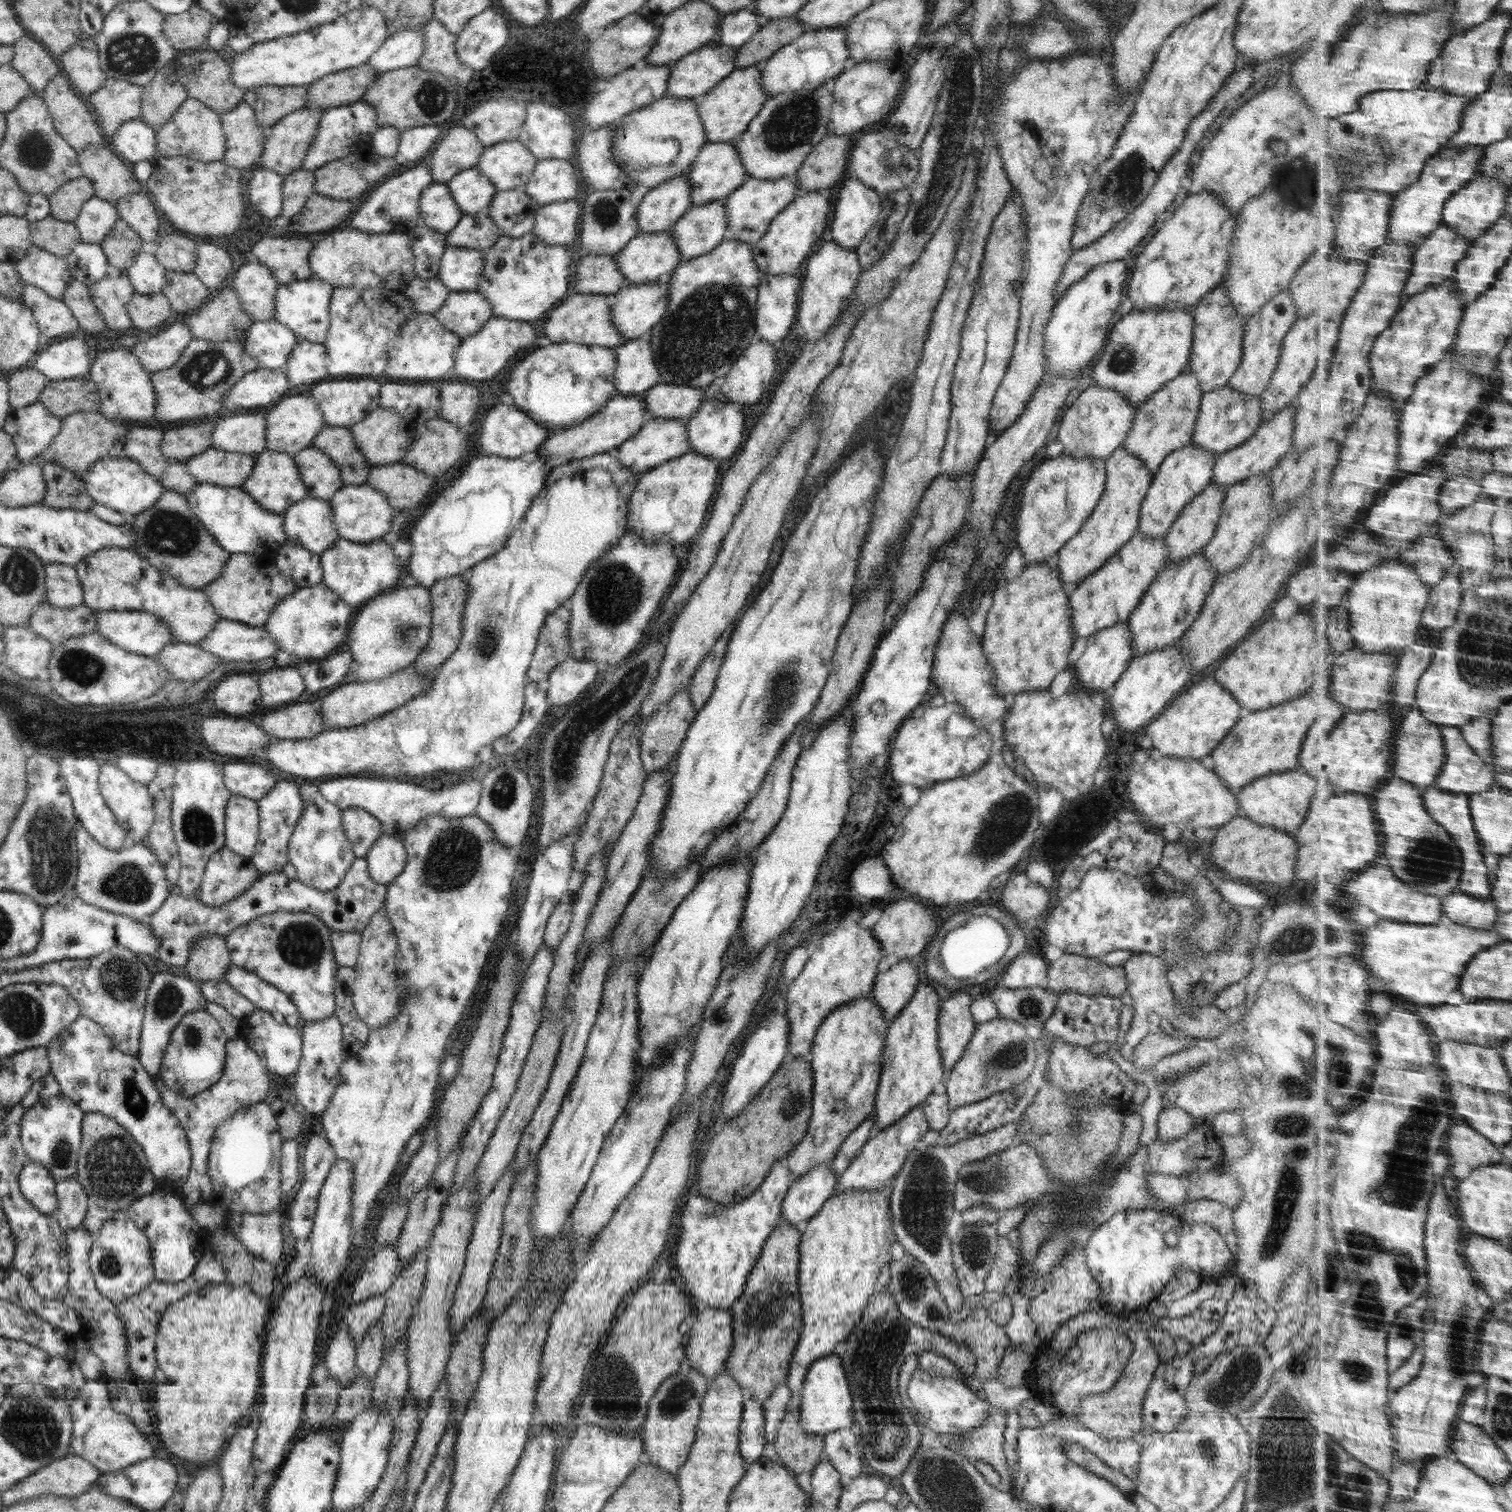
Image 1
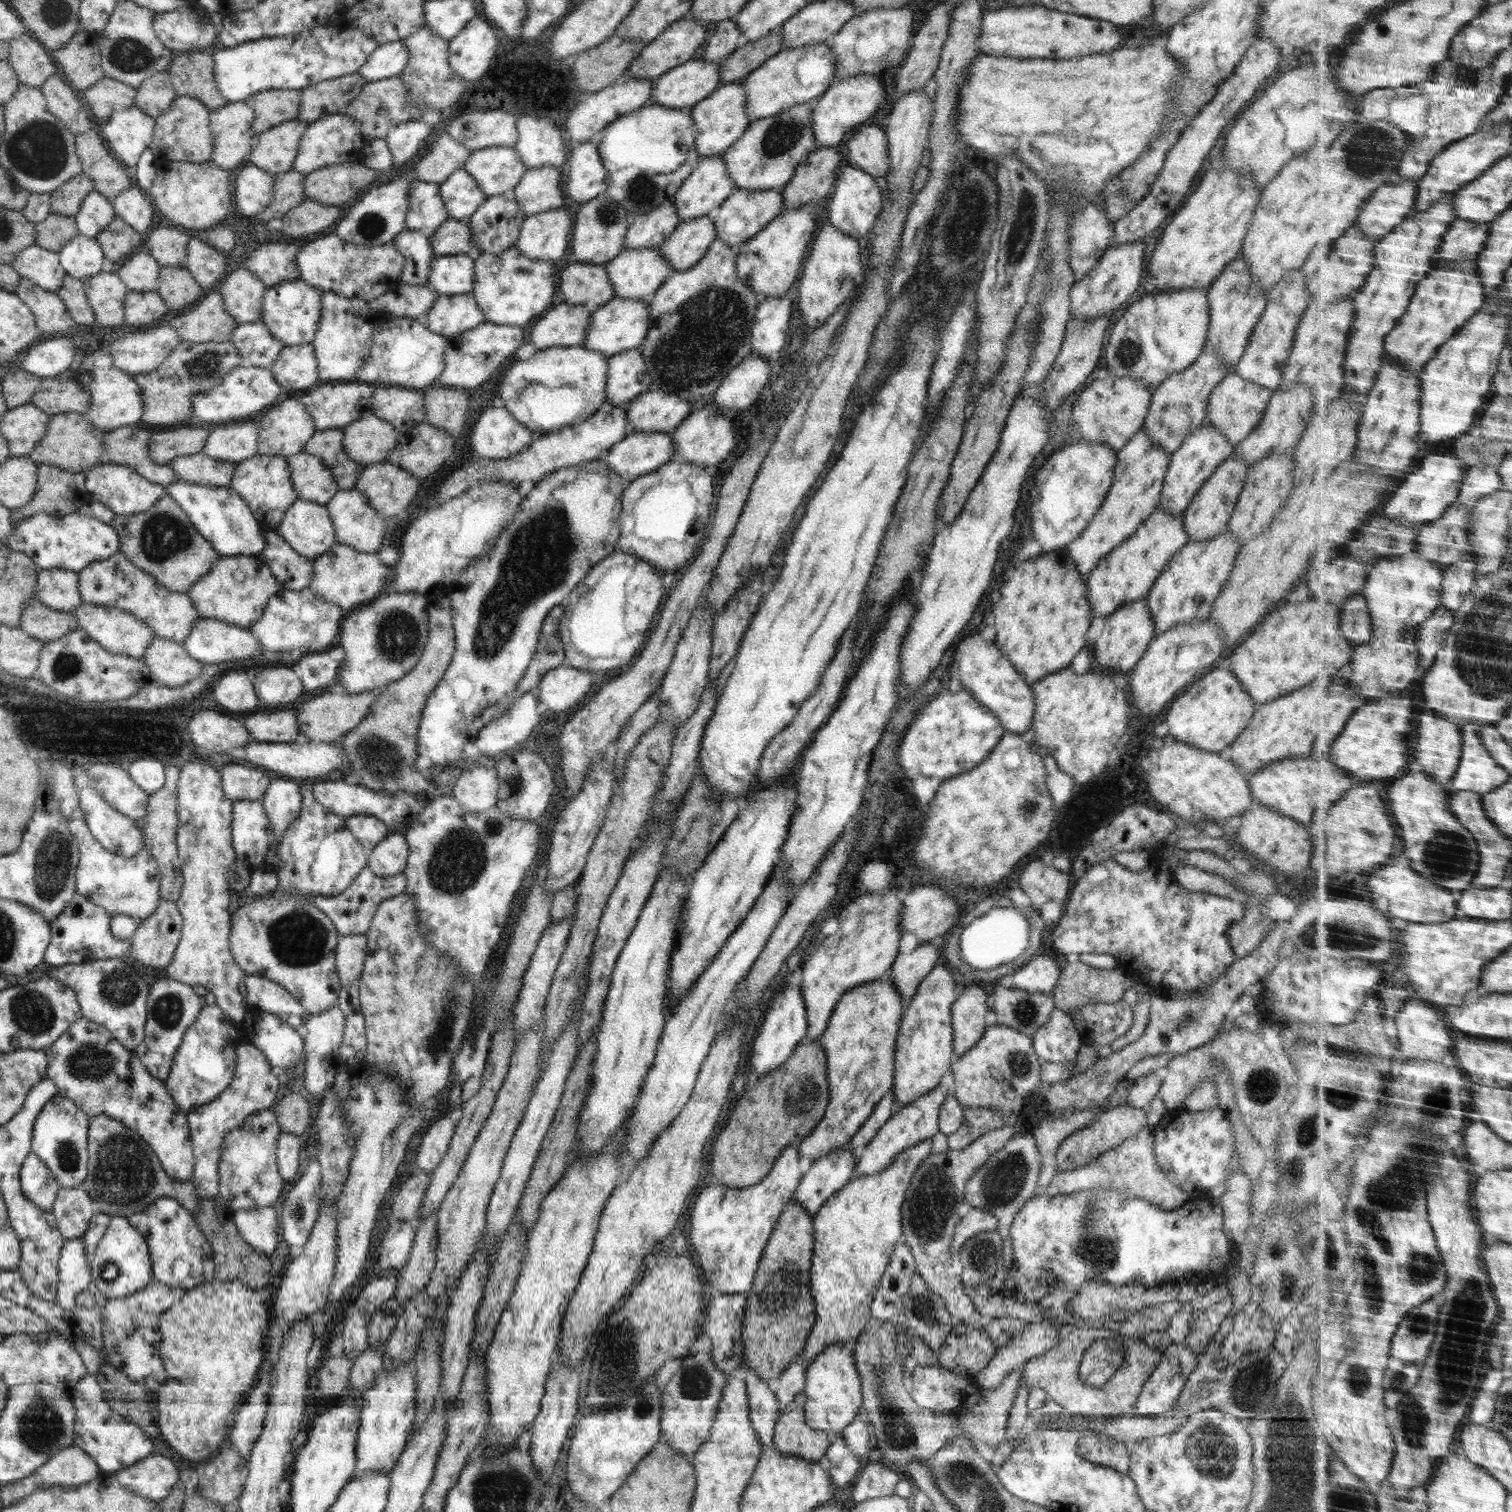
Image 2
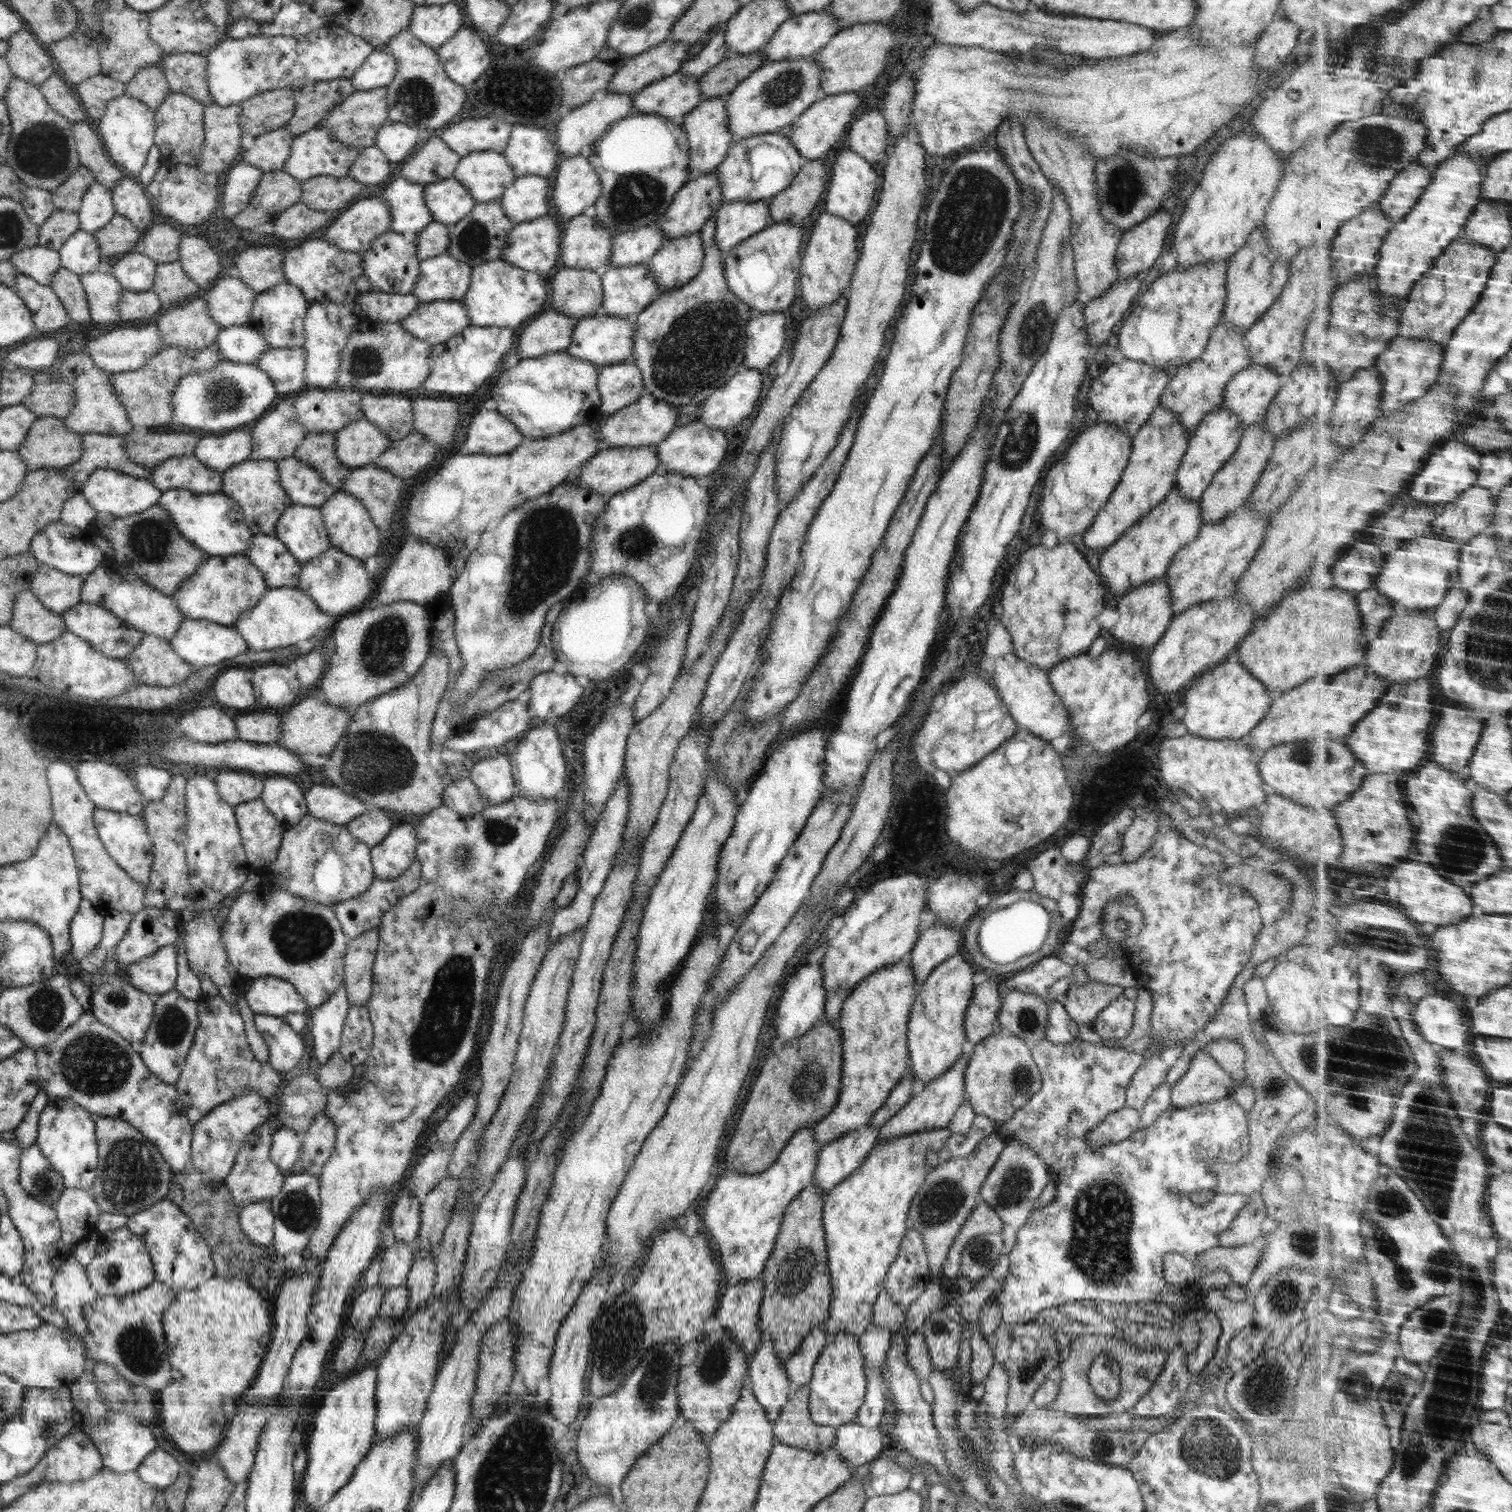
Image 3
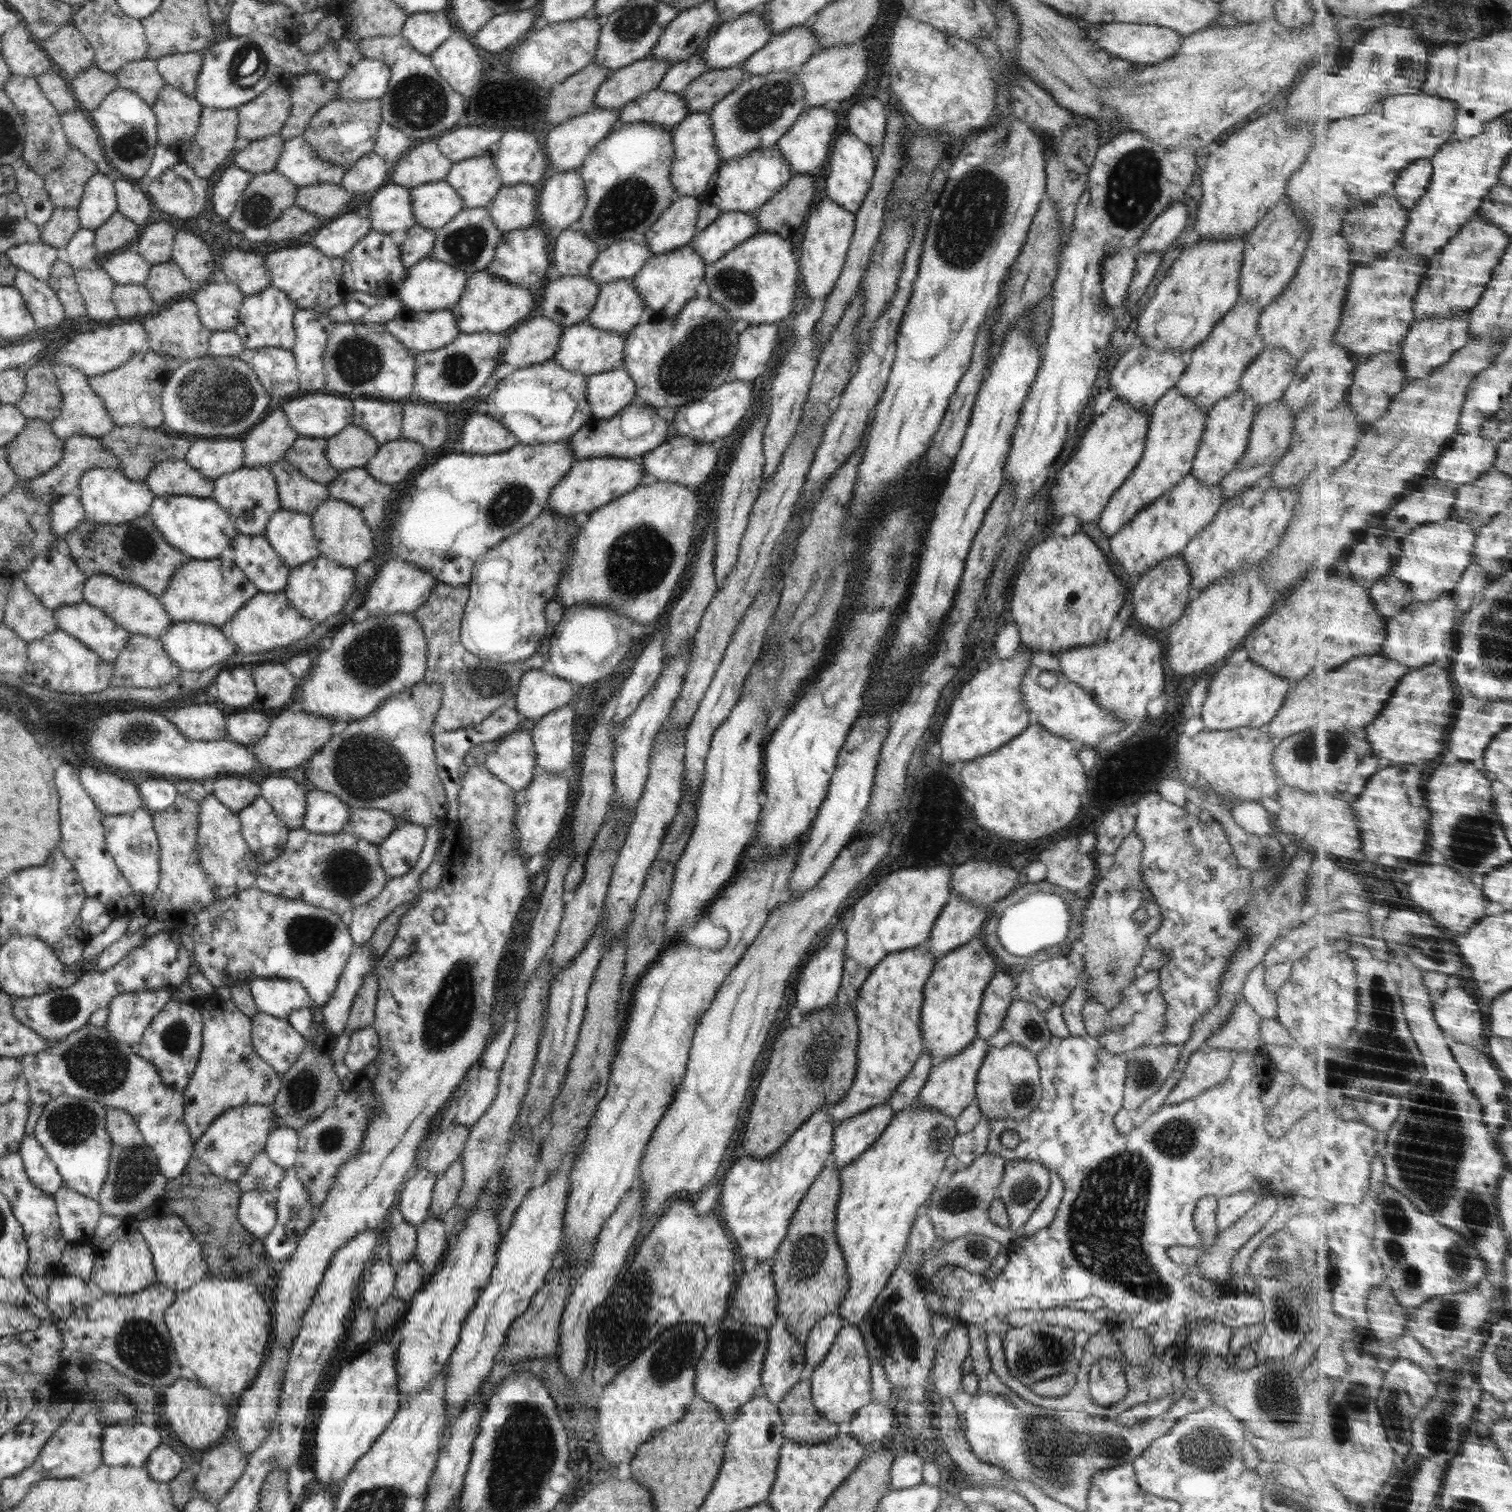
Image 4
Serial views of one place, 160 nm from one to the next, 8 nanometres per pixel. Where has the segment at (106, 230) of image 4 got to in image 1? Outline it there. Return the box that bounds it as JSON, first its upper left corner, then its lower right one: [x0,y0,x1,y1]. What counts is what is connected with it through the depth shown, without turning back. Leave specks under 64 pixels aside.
[100,218,142,271]

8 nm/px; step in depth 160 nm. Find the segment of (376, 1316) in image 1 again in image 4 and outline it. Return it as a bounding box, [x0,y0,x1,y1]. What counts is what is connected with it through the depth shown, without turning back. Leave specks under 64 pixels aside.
[387,1220,417,1267]

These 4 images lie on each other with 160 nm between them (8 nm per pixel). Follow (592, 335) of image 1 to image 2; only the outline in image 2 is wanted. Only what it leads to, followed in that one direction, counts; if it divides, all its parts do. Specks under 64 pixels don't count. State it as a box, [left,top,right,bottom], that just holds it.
[530,305,590,350]

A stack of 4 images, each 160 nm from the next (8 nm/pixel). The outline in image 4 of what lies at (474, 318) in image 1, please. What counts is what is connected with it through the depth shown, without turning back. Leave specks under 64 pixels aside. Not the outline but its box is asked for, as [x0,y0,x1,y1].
[384,309,460,354]

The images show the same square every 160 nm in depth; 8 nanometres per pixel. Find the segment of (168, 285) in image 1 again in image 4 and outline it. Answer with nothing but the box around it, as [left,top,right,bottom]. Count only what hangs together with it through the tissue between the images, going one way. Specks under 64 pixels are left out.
[144,260,193,307]

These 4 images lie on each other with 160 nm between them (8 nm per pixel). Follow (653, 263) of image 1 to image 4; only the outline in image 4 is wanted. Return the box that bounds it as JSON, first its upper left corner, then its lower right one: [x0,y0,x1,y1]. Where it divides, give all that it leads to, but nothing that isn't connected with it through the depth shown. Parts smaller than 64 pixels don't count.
[587,279,645,340]

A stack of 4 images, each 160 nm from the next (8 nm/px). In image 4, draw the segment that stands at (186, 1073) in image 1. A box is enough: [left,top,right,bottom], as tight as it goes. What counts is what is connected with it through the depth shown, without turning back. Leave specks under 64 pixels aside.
[183,994,282,1143]

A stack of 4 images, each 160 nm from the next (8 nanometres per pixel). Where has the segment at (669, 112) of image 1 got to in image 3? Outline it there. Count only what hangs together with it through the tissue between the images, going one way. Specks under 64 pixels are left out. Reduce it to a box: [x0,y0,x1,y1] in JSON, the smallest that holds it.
[587,112,690,238]

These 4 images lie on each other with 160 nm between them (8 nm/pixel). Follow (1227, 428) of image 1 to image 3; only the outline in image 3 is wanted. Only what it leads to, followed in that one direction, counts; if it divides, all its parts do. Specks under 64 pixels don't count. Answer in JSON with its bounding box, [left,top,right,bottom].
[1221,363,1283,427]

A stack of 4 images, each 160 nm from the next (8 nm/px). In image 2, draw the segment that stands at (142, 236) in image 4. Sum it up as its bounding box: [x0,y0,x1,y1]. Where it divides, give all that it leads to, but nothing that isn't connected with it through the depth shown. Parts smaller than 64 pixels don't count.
[143,227,188,269]

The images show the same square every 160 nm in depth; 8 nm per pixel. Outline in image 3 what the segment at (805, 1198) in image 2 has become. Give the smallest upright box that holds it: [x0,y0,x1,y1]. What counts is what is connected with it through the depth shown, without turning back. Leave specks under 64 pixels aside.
[813,1126,881,1192]

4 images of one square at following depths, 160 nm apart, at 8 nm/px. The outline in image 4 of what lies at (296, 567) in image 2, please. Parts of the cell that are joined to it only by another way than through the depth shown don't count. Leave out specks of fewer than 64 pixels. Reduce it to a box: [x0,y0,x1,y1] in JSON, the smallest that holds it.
[230,533,289,592]

